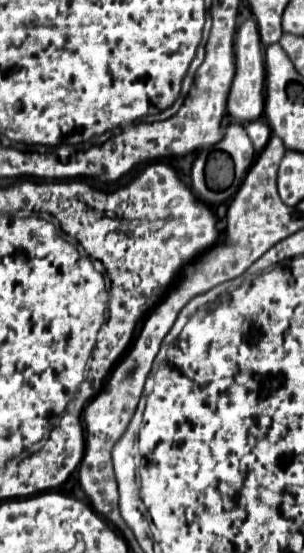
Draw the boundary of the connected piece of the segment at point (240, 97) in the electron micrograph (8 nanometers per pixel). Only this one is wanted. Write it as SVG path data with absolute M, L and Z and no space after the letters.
M247 20L241 24L235 40L235 58L237 58L237 74L231 86L229 102L227 102L227 112L241 120L243 124L257 120L263 114L265 108L265 62L263 62L263 46L259 40L257 24L253 20Z

